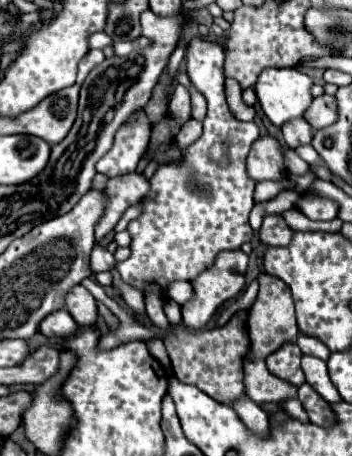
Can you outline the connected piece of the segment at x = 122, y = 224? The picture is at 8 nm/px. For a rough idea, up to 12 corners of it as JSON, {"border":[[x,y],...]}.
{"border":[[140,205],[124,211],[114,231],[124,231],[126,225],[140,215]]}

